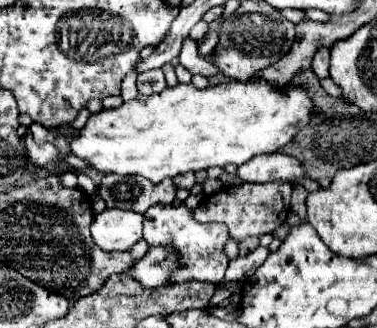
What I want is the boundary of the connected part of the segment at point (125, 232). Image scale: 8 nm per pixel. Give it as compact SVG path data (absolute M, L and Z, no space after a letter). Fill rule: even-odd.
M106 209L94 215L92 239L104 251L128 251L142 239L142 215L136 211Z

